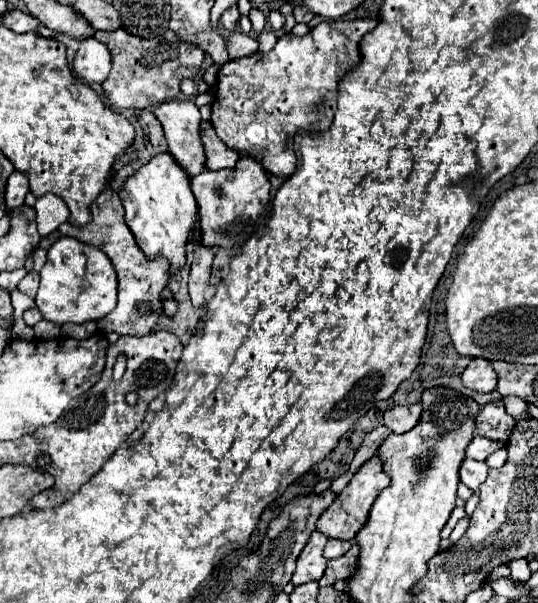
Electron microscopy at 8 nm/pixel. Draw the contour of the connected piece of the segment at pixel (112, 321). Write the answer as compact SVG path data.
M107 186L105 192L101 192L101 196L95 200L95 204L91 206L91 214L93 214L93 220L87 226L71 226L69 222L65 222L59 226L59 232L63 236L67 234L83 244L91 244L99 248L113 262L113 268L119 280L119 288L117 288L119 302L113 312L109 312L107 316L103 316L103 320L97 322L97 328L99 332L105 332L105 334L111 334L111 332L135 334L135 336L149 334L163 312L159 294L169 282L169 264L161 256L155 260L147 260L143 252L139 252L135 238L131 236L131 230L125 224L125 218L123 218L125 210L123 210L121 198L111 190L111 186Z

